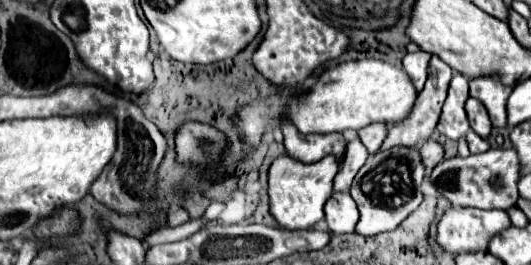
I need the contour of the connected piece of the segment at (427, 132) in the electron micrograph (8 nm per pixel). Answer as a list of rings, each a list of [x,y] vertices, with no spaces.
[[[433,56],[433,60],[429,62],[429,78],[425,82],[425,88],[419,92],[419,98],[417,98],[417,102],[413,106],[411,116],[407,120],[403,120],[401,124],[395,124],[393,128],[387,130],[387,136],[385,136],[383,144],[381,144],[381,150],[383,148],[397,148],[397,146],[409,146],[411,148],[411,146],[417,146],[417,142],[427,140],[433,134],[433,130],[435,130],[435,126],[439,122],[443,102],[447,98],[447,86],[451,82],[451,76],[453,76],[453,70],[447,64],[443,64],[437,56]]]

